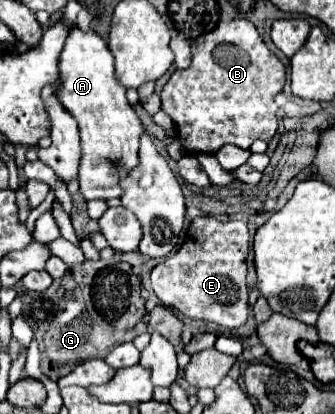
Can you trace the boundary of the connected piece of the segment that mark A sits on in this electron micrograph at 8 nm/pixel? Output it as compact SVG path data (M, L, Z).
M73 27L59 57L59 79L61 89L57 89L57 99L79 123L81 133L83 157L79 171L79 191L83 199L91 201L119 197L121 189L117 185L117 175L111 163L121 161L127 165L127 169L137 165L137 149L143 125L133 107L127 103L125 89L115 79L113 55L105 39L99 37L93 29L81 31L79 27Z

